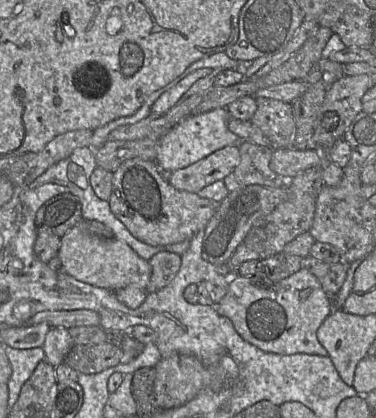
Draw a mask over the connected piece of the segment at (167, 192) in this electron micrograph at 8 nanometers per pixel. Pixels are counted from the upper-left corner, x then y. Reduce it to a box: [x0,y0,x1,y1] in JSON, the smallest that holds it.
[108,158,220,246]

